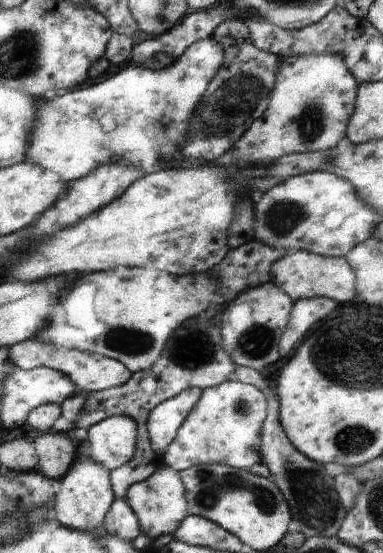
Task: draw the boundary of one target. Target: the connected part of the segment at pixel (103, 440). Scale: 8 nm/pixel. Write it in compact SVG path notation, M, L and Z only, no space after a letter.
M115 415L88 428L86 442L78 446L86 448L80 459L92 457L110 472L129 463L134 457L137 426L132 417Z

